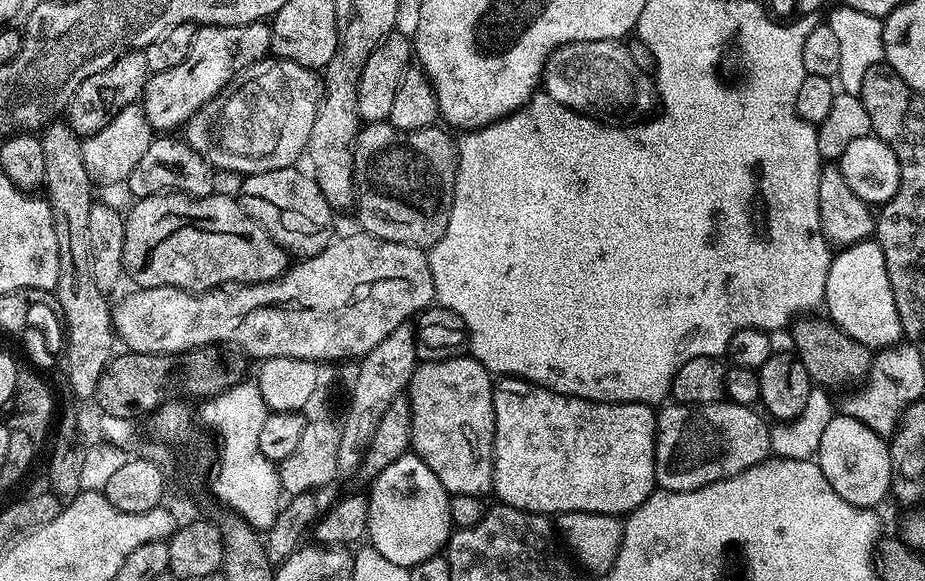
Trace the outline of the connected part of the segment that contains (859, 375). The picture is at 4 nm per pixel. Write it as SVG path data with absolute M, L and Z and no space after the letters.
M808 314L797 319L790 328L792 340L796 343L795 351L800 357L802 366L806 366L806 374L812 379L813 385L848 384L851 380L863 381L867 377L869 368L872 367L873 349L850 338L850 334L842 331L832 323L831 319L823 319L819 320L816 314Z

